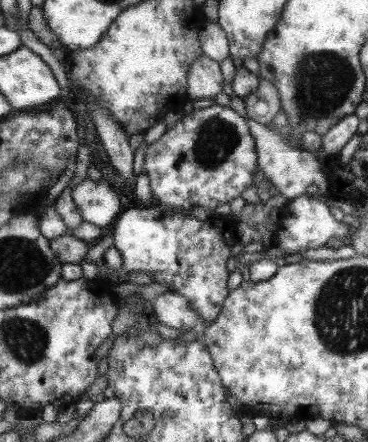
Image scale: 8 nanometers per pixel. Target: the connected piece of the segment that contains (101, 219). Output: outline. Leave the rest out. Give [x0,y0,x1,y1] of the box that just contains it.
[72,179,123,229]

